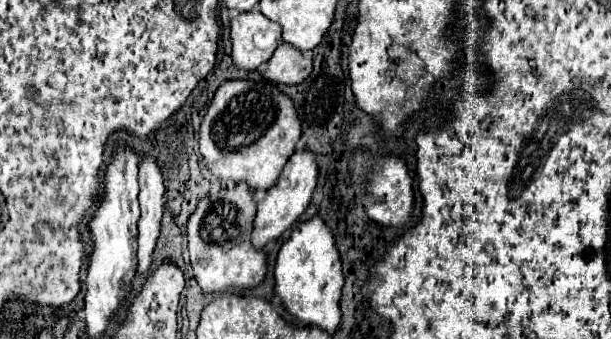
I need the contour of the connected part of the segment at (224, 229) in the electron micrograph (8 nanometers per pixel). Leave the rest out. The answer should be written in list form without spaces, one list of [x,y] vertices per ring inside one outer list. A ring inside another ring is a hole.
[[[246,183],[222,187],[218,193],[206,195],[198,201],[194,213],[186,223],[188,253],[194,271],[194,279],[204,293],[222,293],[226,289],[256,287],[266,277],[266,253],[252,247],[250,233],[256,213],[254,191]],[[210,241],[216,241],[210,245]],[[220,241],[230,241],[220,245]]]

